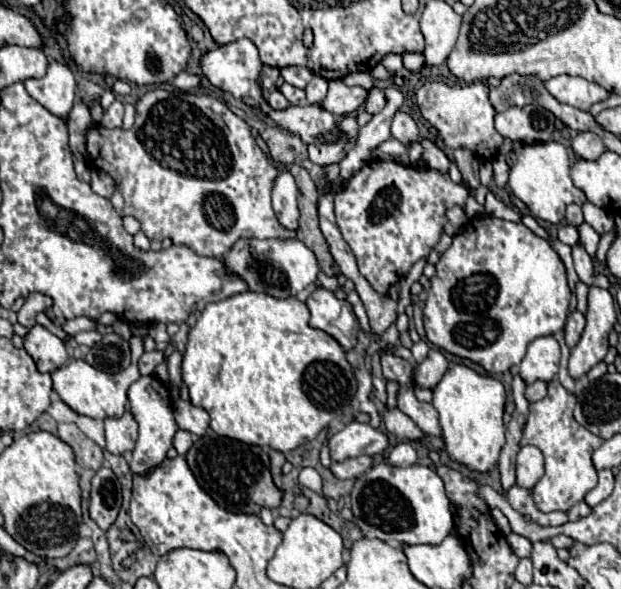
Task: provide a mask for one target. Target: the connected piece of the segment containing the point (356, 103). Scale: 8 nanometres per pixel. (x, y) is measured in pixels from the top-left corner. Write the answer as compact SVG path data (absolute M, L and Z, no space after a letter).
M329 81L329 93L327 97L321 101L321 107L325 107L327 111L331 111L337 117L349 115L353 111L357 111L365 99L367 99L367 89L355 85L355 87L347 87L343 81Z

